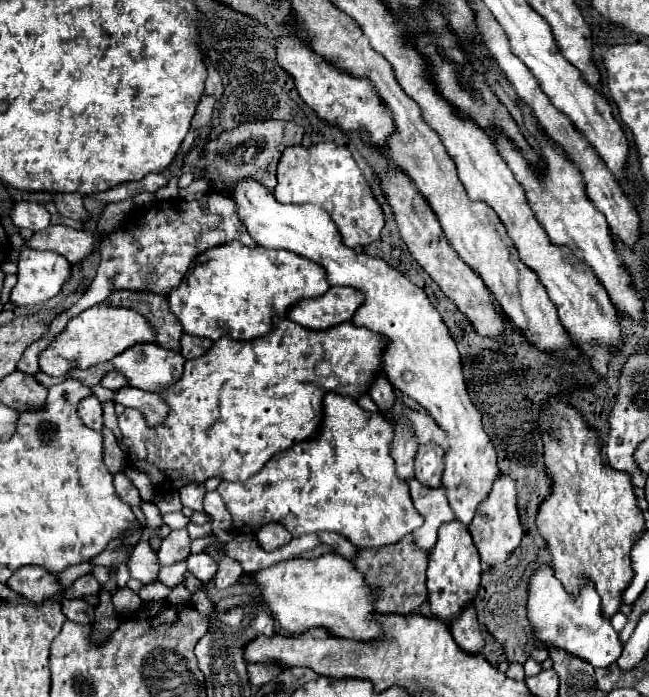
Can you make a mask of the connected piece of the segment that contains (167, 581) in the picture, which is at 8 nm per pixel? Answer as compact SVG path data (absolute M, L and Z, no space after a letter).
M178 562L174 566L162 566L160 568L160 580L162 580L164 586L170 586L170 588L176 586L182 580L184 574L186 574L186 564L184 562Z

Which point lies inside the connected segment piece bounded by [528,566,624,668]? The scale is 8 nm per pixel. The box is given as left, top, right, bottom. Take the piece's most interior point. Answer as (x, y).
(576, 625)

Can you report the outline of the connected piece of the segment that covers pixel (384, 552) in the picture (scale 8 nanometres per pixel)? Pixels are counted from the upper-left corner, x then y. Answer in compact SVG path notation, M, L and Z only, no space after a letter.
M408 534L400 542L382 548L362 548L354 558L356 568L366 576L368 584L378 588L378 612L382 614L410 614L422 606L428 598L426 590L426 568L428 568L428 552L414 544L414 536Z

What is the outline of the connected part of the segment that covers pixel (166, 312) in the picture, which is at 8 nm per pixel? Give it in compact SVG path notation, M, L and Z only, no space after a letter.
M114 292L110 296L110 302L114 306L132 308L148 318L148 322L154 326L156 342L172 352L180 352L180 338L184 334L182 324L178 324L178 318L170 312L170 304L166 296L152 294L152 292Z

